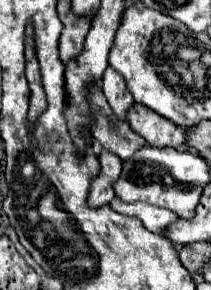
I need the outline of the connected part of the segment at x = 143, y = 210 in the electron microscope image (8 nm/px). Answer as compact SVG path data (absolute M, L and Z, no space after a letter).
M113 198L111 208L127 216L137 216L145 224L145 228L159 234L162 234L178 218L175 213L165 208L157 208L151 204L127 204L121 198Z

